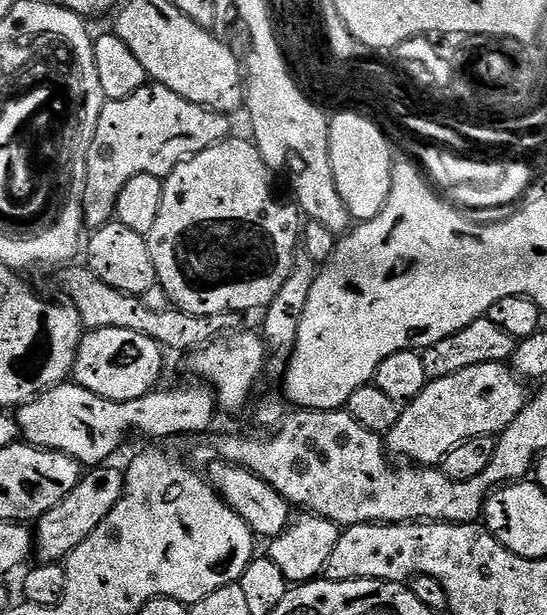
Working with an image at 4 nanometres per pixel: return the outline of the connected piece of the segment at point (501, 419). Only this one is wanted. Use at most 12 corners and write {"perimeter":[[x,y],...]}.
{"perimeter":[[506,364],[430,380],[384,443],[438,466],[468,438],[497,437],[524,410]]}

